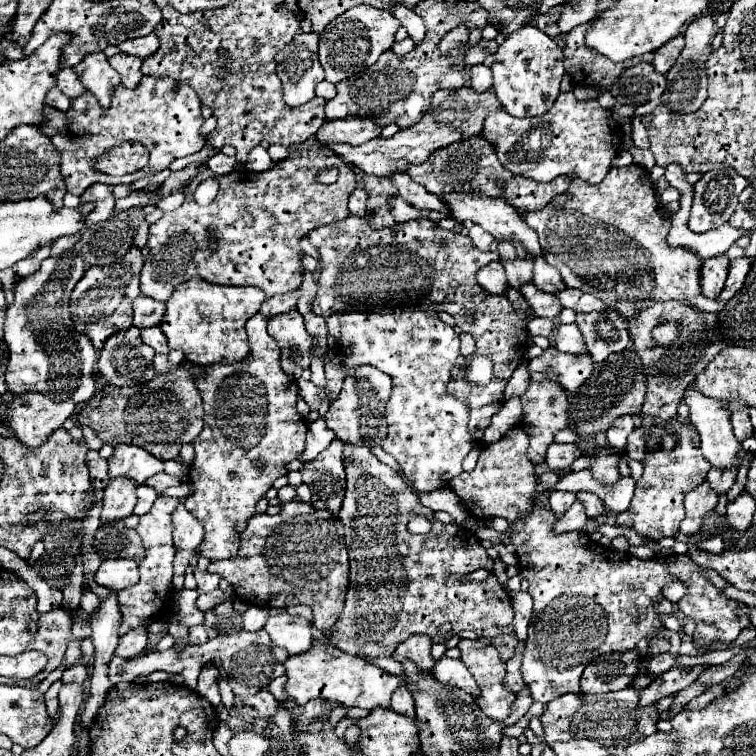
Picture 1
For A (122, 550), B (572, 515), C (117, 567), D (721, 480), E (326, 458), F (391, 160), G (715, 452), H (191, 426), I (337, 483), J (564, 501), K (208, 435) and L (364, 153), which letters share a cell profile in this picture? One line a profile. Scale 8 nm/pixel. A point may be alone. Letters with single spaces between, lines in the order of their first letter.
A
B
C
D
E I
F L
G
H
J
K

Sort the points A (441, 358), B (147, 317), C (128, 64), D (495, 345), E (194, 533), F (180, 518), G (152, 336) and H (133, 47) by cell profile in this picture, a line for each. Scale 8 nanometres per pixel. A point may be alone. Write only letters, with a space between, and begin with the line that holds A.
A
B
C
D
E F
G
H

